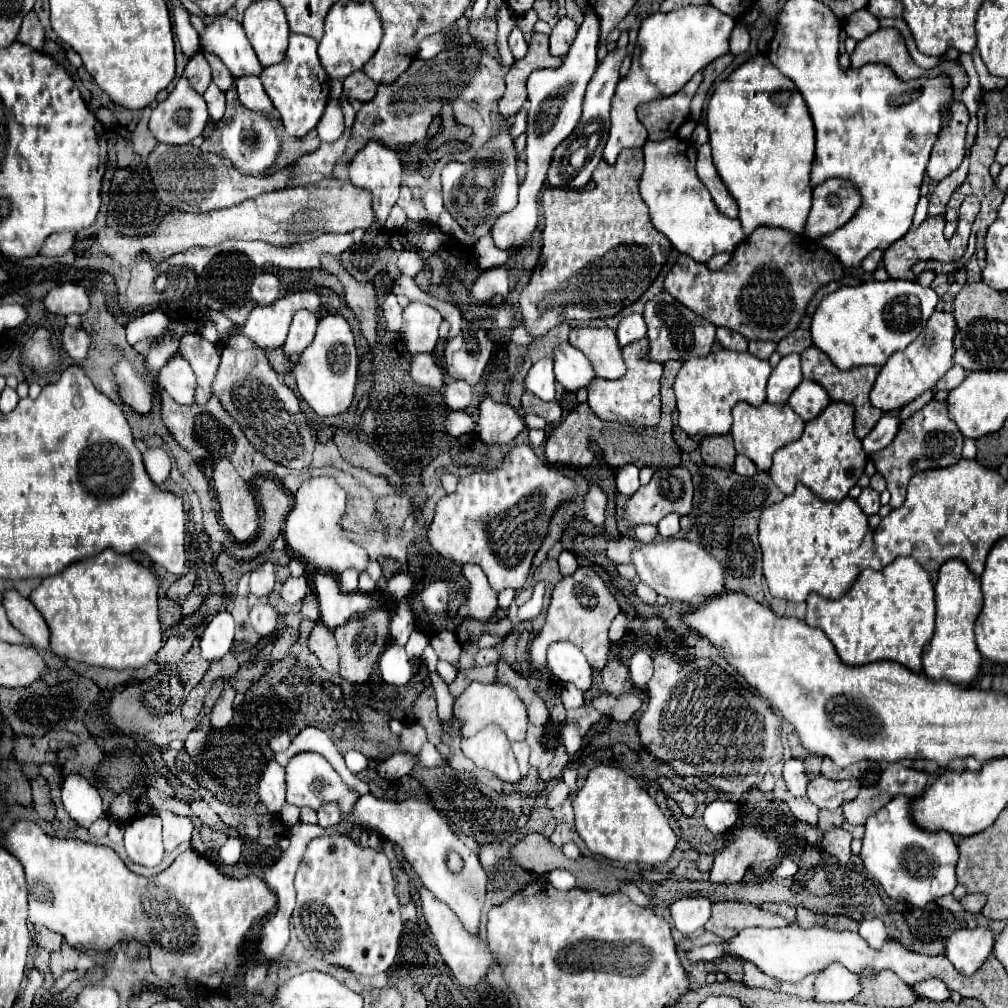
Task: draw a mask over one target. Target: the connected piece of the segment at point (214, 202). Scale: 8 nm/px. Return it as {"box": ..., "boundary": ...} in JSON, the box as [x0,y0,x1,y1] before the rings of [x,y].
{"box":[148,145,292,213],"boundary":[[[156,145],[148,157],[148,169],[152,173],[158,197],[166,205],[190,213],[234,207],[260,193],[284,189],[292,179],[290,167],[270,175],[242,175],[234,169],[230,159],[216,153],[204,153],[192,145]]]}

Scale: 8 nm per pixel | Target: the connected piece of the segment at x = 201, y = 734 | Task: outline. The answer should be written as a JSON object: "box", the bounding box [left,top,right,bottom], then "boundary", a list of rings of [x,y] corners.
{"box":[186,723,210,755],"boundary":[[[200,723],[190,735],[188,735],[188,739],[186,739],[186,751],[188,751],[188,755],[198,755],[198,751],[202,749],[202,745],[204,745],[204,741],[206,741],[206,735],[208,735],[208,731],[210,731],[210,723]]]}

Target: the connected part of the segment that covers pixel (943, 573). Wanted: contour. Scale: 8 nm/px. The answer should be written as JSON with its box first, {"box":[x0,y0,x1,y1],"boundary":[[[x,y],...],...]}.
{"box":[922,559,982,685],"boundary":[[[962,559],[946,561],[938,571],[936,583],[936,631],[924,647],[922,667],[930,679],[948,679],[956,685],[968,685],[976,679],[982,655],[974,643],[974,621],[982,609],[982,591],[976,575]]]}

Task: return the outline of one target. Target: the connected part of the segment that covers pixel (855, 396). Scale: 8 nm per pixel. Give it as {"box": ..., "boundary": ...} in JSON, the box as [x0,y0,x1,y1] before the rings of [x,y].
{"box":[800,345,882,439],"boundary":[[[814,345],[810,349],[806,349],[800,357],[802,357],[804,379],[810,379],[810,381],[822,385],[828,391],[832,401],[844,401],[844,403],[850,403],[856,407],[856,435],[858,435],[858,439],[864,439],[872,431],[872,427],[878,423],[878,419],[882,417],[882,411],[874,409],[870,399],[868,399],[870,389],[872,389],[872,385],[880,373],[880,367],[868,365],[868,367],[850,369],[850,371],[840,371],[838,367],[834,367],[834,363],[828,359],[828,355],[818,351],[818,347],[814,347]]]}

